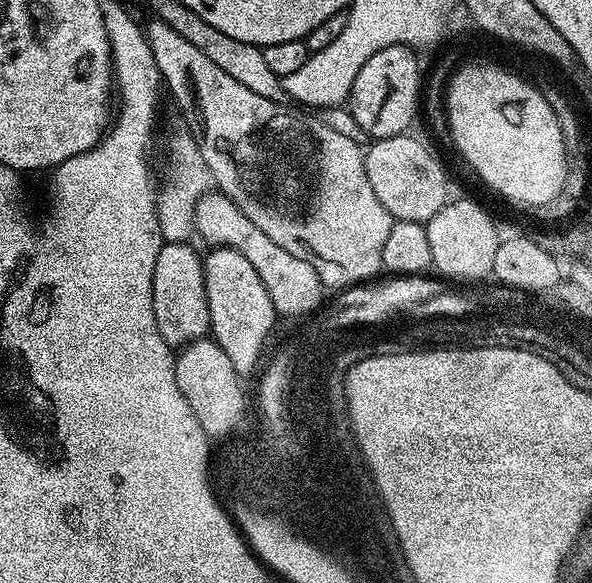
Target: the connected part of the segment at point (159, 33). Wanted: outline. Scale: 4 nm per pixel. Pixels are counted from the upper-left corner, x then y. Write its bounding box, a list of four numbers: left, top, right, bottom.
[144,17,396,289]

